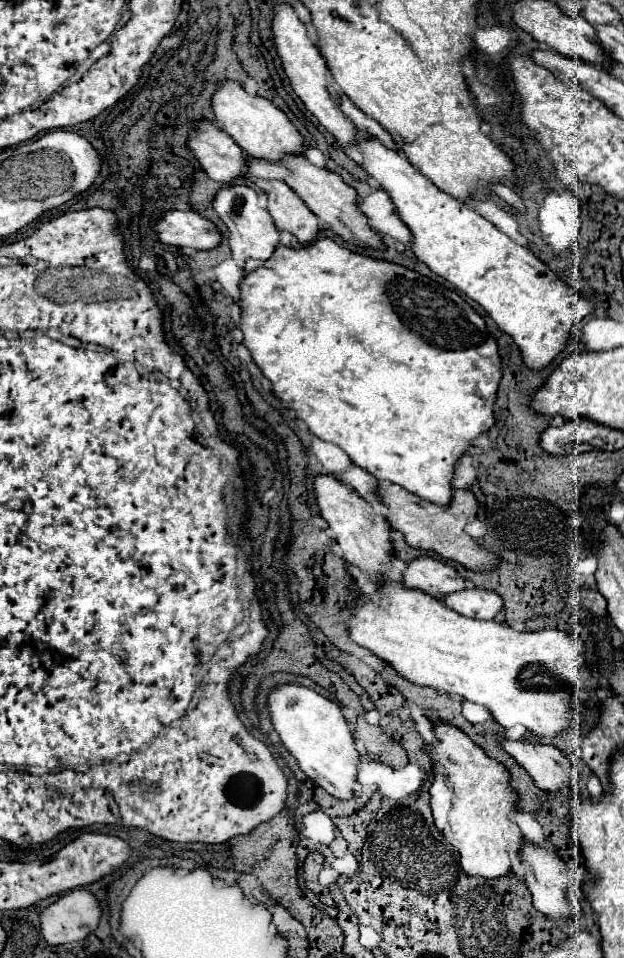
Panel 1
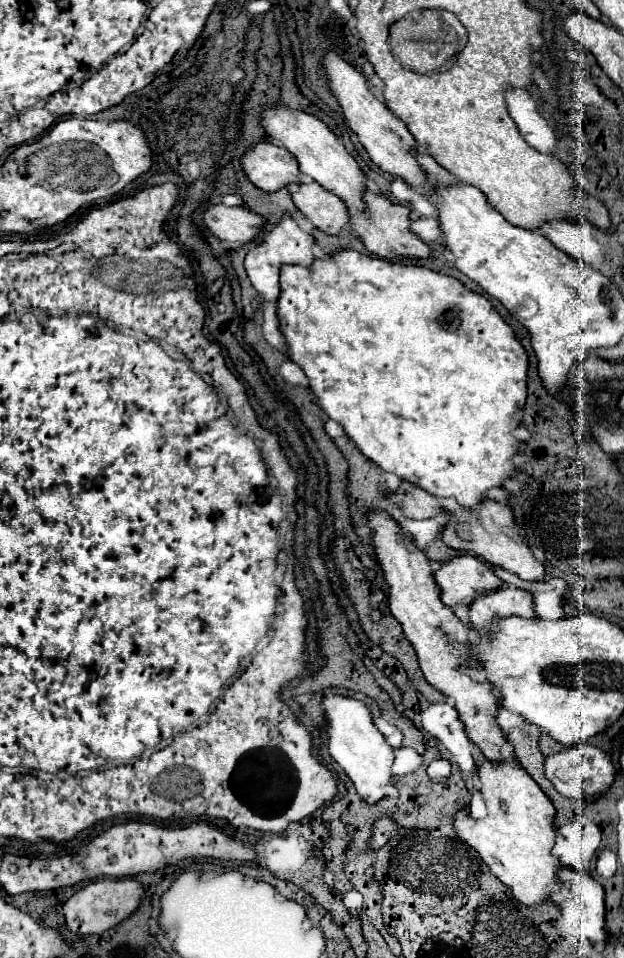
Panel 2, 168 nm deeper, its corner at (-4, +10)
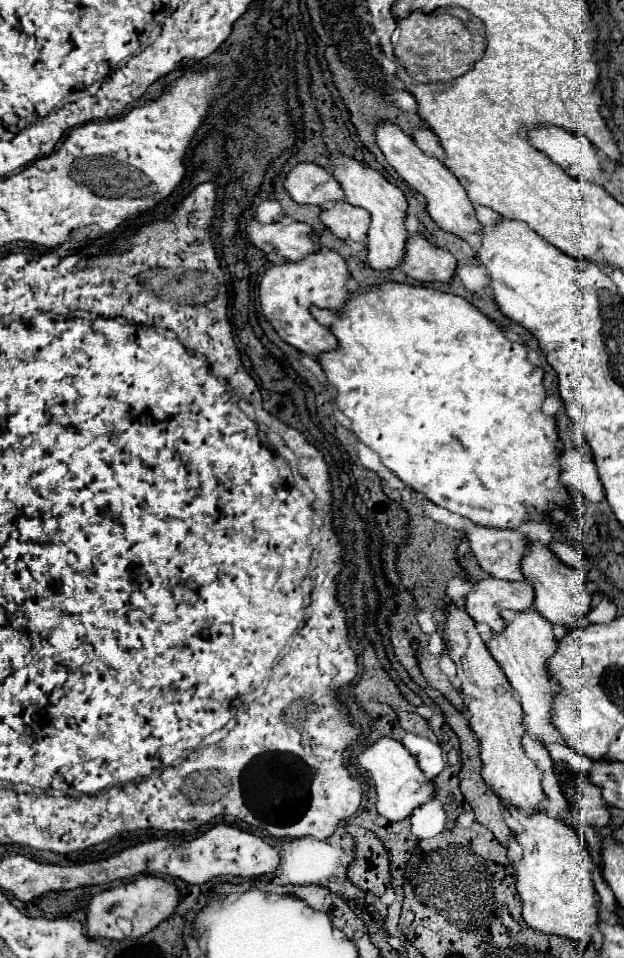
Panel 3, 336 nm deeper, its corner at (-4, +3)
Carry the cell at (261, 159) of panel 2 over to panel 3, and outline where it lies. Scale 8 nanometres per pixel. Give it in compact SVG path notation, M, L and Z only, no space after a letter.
M312 162L292 166L284 178L284 190L300 204L326 206L330 202L344 202L338 182L322 166Z

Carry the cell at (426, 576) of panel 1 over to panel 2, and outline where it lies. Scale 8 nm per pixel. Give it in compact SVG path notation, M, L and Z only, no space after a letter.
M474 555L454 557L452 561L444 563L442 569L434 573L434 577L448 607L470 607L476 597L488 595L504 585L504 581L498 579L494 571Z

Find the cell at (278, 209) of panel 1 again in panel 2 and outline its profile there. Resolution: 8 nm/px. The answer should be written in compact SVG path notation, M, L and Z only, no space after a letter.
M302 183L292 193L294 205L324 233L338 235L350 227L346 203L316 183Z

